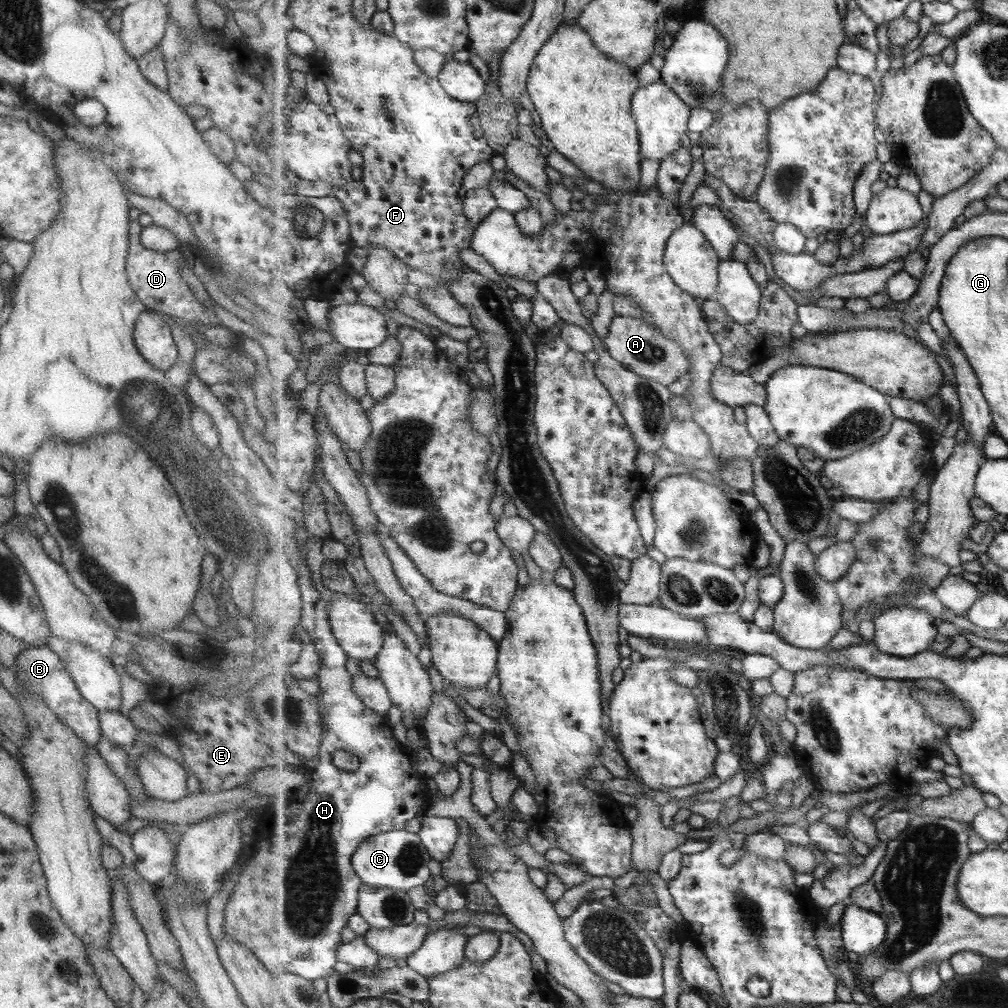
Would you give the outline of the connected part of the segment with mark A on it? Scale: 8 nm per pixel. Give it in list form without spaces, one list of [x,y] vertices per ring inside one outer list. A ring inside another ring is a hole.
[[[617,316],[611,324],[608,334],[609,337],[605,344],[611,356],[643,378],[671,386],[683,374],[689,373],[692,368],[689,355],[683,352],[683,348],[677,342],[665,338],[657,328],[645,320]]]

